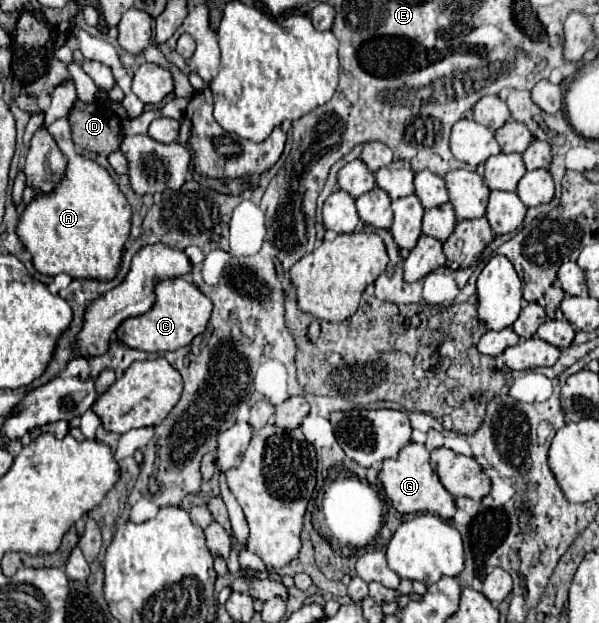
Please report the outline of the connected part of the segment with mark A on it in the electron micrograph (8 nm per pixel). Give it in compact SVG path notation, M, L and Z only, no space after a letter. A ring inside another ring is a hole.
M69 117L57 119L47 129L67 155L69 165L63 181L51 195L37 195L25 207L17 235L33 255L33 267L43 275L55 277L67 273L71 279L111 281L121 269L123 249L131 229L131 207L101 165L76 153Z

